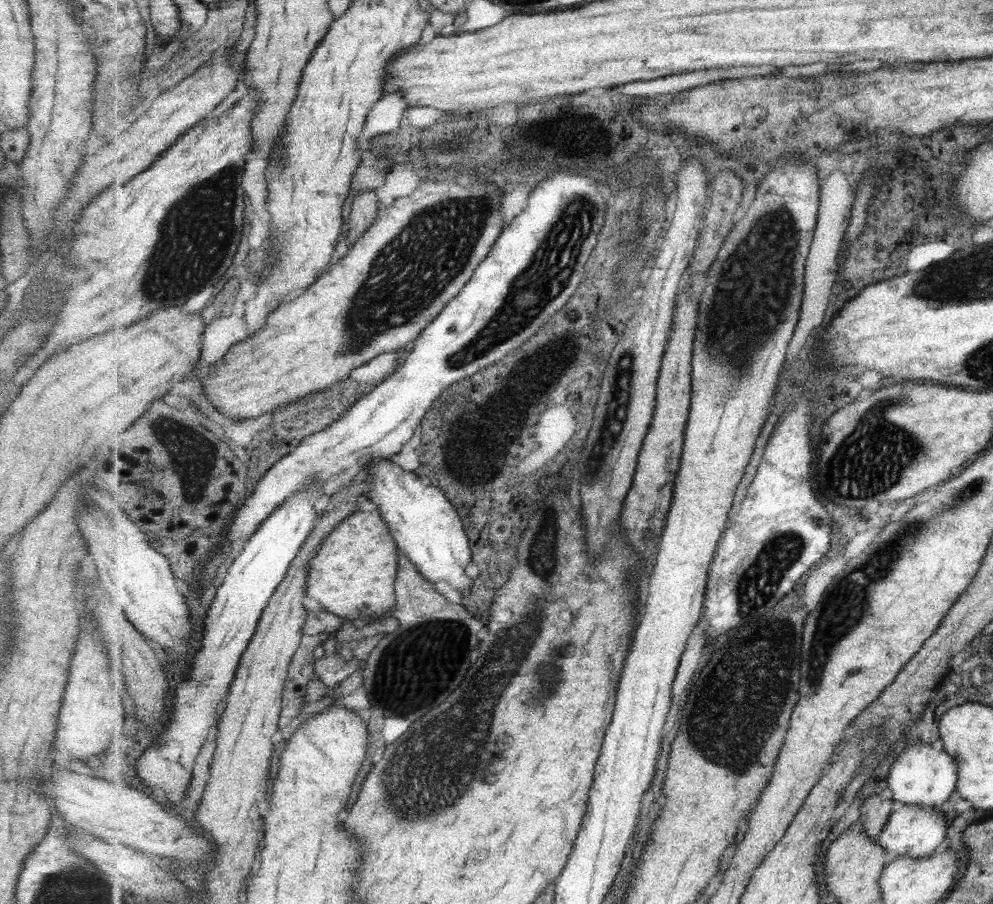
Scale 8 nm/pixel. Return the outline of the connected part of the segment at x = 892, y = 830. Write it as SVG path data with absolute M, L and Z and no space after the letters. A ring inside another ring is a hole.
M901 804L891 813L887 826L877 841L896 857L923 858L942 849L943 844L947 842L947 830L949 822L940 808Z

